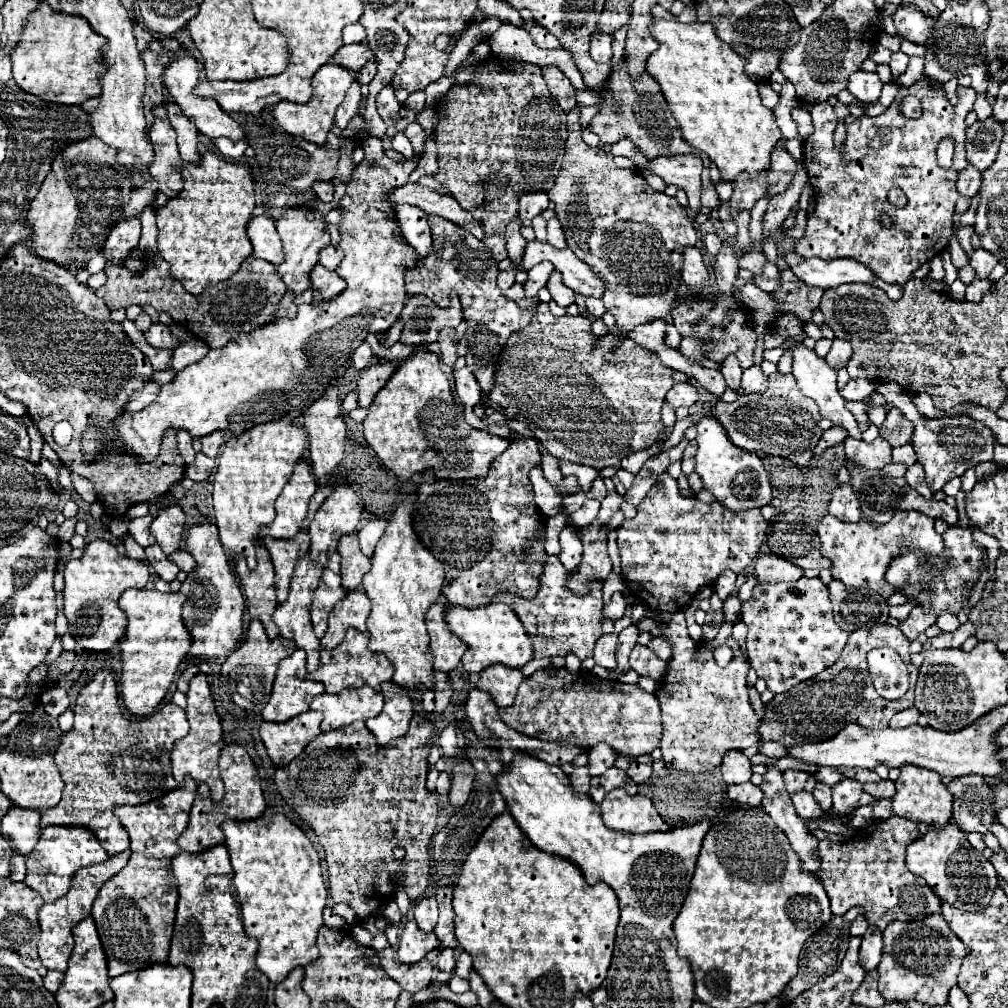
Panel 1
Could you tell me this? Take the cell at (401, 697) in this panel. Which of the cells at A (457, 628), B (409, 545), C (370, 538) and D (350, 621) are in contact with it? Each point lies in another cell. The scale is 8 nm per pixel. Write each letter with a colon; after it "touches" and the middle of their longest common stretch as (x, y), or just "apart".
A: apart
B: touches (400, 684)
C: apart
D: apart

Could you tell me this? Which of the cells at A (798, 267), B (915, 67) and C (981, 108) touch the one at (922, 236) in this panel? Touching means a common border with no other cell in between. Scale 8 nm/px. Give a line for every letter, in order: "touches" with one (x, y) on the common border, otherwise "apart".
A: touches (839, 257)
B: touches (913, 82)
C: touches (975, 102)

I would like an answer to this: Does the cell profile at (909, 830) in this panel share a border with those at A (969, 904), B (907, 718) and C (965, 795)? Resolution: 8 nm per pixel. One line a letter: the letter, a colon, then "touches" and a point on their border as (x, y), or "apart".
A: touches (920, 875)
B: apart
C: apart

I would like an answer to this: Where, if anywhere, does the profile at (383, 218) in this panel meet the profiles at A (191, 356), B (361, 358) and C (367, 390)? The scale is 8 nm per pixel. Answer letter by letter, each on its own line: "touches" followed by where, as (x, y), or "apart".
A: touches (199, 361)
B: touches (352, 355)
C: touches (357, 380)

